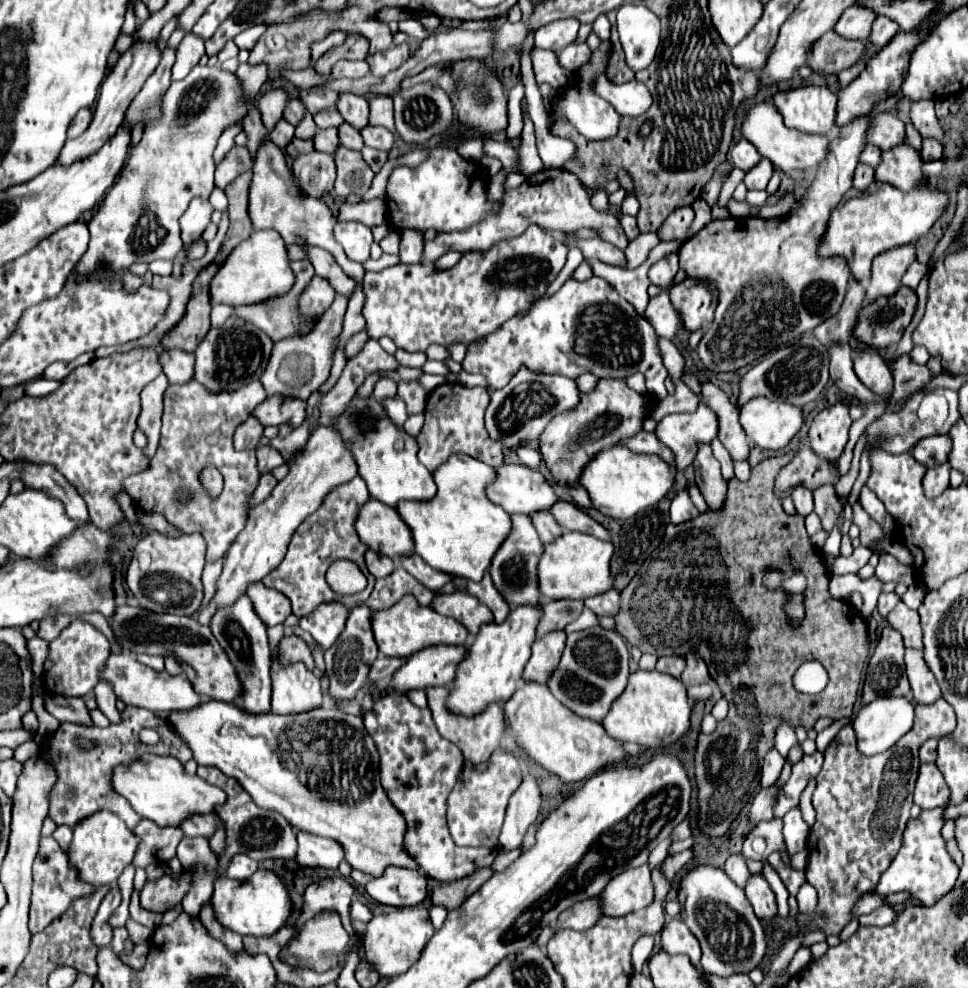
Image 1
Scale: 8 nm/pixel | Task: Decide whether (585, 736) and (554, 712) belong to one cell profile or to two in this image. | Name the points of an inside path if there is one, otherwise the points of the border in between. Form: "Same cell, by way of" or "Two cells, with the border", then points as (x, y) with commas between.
Same cell, by way of (568, 727)

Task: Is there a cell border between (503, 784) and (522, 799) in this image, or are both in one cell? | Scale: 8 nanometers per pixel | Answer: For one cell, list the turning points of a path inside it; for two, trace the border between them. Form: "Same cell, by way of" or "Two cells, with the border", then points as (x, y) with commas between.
Two cells, with the border (498, 848), (499, 836), (504, 824), (505, 812), (510, 797), (522, 784), (524, 771)

